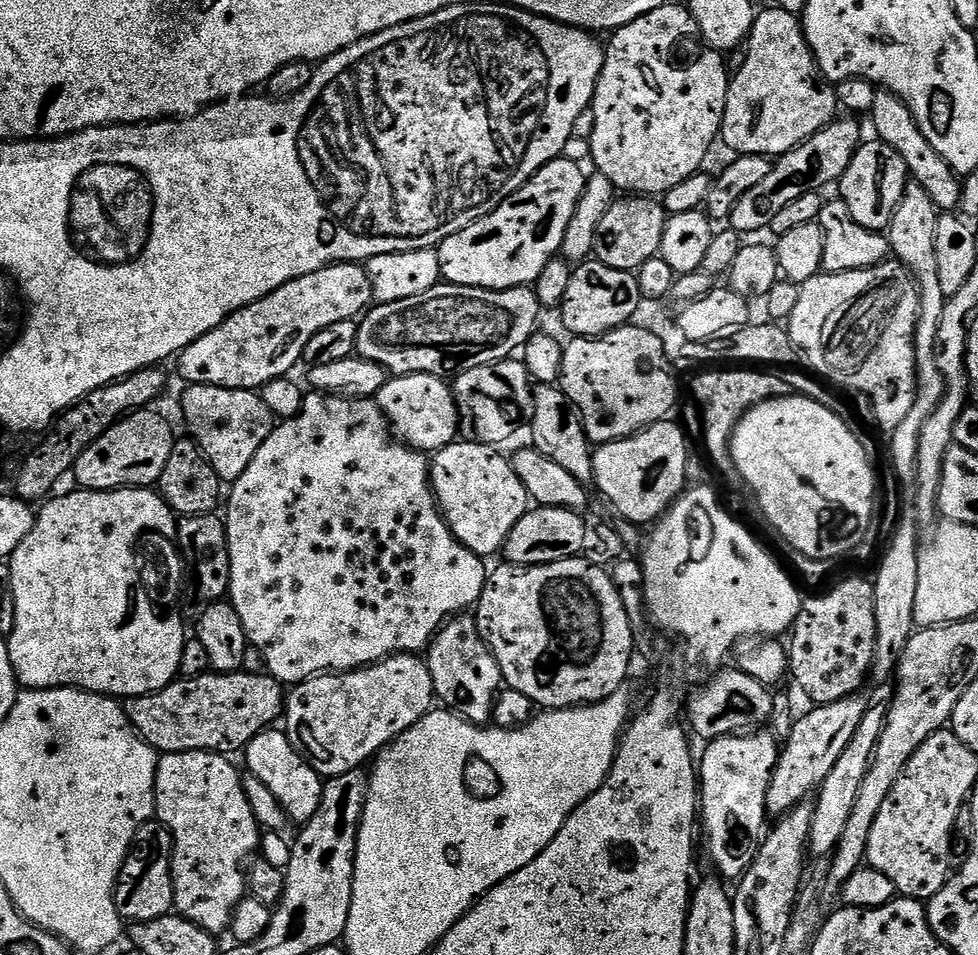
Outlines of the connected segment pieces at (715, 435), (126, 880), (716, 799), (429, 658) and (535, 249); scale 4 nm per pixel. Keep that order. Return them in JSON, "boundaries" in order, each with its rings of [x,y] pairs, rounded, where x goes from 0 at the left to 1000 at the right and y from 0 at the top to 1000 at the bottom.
{"boundaries":[[[[748,383],[745,390],[720,390],[717,392],[716,395],[713,396],[712,399],[708,402],[708,415],[712,418],[712,423],[716,426],[716,436],[720,439],[720,465],[724,468],[724,477],[726,481],[729,482],[730,485],[733,486],[736,490],[745,490],[749,489],[748,485],[748,455],[751,454],[751,450],[755,446],[755,442],[765,430],[770,427],[771,425],[778,423],[779,421],[783,421],[784,419],[790,419],[791,417],[796,417],[797,415],[805,415],[807,414],[808,407],[806,402],[803,400],[801,393],[794,392],[792,394],[792,388],[789,387],[774,387],[772,384],[769,383]]],[[[156,857],[137,873],[135,888],[119,920],[119,952],[128,964],[156,963],[173,958],[178,951],[176,927],[176,872]]],[[[773,764],[768,769],[739,771],[723,776],[720,793],[714,796],[714,850],[718,855],[718,875],[724,883],[724,892],[732,904],[737,918],[744,924],[756,923],[761,912],[769,906],[769,899],[777,889],[781,877],[783,862],[786,858],[783,844],[783,831],[787,823],[789,808],[793,805],[793,796],[798,793],[799,780],[785,764]]],[[[467,643],[450,657],[436,680],[436,692],[443,711],[445,732],[455,742],[467,746],[482,758],[498,759],[503,752],[503,739],[515,716],[509,693],[493,668],[483,643]]],[[[570,165],[548,181],[531,197],[517,212],[508,216],[500,226],[486,230],[476,241],[456,249],[446,260],[450,288],[457,296],[471,297],[482,302],[534,302],[547,298],[554,283],[573,264],[579,245],[579,237],[583,237],[583,228],[587,228],[587,220],[597,206],[599,180],[596,180],[585,168]]]]}

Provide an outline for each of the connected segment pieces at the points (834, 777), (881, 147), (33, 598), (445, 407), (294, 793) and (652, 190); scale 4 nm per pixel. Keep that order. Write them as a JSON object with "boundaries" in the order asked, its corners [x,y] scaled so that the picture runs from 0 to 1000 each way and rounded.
{"boundaries":[[[[889,739],[883,745],[881,756],[877,756],[877,764],[873,764],[873,773],[869,773],[865,785],[861,785],[857,798],[853,798],[853,806],[849,806],[849,810],[845,810],[845,815],[838,820],[836,832],[832,838],[826,879],[826,891],[831,897],[833,895],[848,897],[857,886],[857,877],[861,877],[861,872],[865,870],[869,848],[873,848],[873,840],[877,840],[877,827],[881,823],[881,815],[885,815],[888,801],[892,799],[892,791],[896,788],[898,773],[904,763],[905,749],[903,740],[900,742]]],[[[895,145],[889,147],[889,151],[888,148],[880,150],[869,174],[863,179],[863,184],[857,191],[857,205],[865,212],[865,216],[869,216],[869,224],[873,224],[873,230],[879,237],[904,243],[922,212],[930,185],[926,170],[922,170],[922,161],[918,161],[918,157]]],[[[154,510],[117,511],[108,515],[77,514],[70,515],[66,519],[54,518],[44,529],[46,532],[37,536],[37,546],[31,559],[27,559],[27,563],[22,563],[22,572],[18,572],[18,576],[14,576],[14,580],[10,583],[12,604],[14,605],[16,650],[11,666],[7,667],[7,672],[10,693],[16,703],[16,715],[25,723],[82,720],[86,725],[99,725],[101,729],[116,731],[148,729],[154,725],[166,723],[184,708],[186,681],[190,669],[190,663],[188,663],[190,653],[187,648],[160,649],[160,644],[155,645],[156,637],[151,637],[151,628],[147,628],[147,620],[143,620],[143,612],[139,612],[139,595],[135,595],[135,561],[139,561],[139,557],[143,557],[143,553],[147,553],[147,549],[151,549],[151,540],[169,540],[170,542],[177,540],[176,531],[168,525],[163,514],[156,513]]],[[[421,390],[418,394],[402,393],[382,416],[384,424],[393,430],[401,451],[418,469],[426,473],[445,475],[458,465],[467,464],[471,455],[472,437],[466,424],[466,413],[457,397],[440,390]]],[[[275,760],[255,777],[252,784],[253,807],[268,819],[272,819],[274,826],[280,830],[280,836],[284,836],[284,840],[288,840],[294,858],[300,864],[310,865],[317,861],[317,857],[321,857],[321,852],[325,852],[332,818],[299,780],[293,765],[286,763],[285,766],[284,763],[285,761]]],[[[688,2],[685,6],[677,6],[673,10],[665,10],[665,15],[661,15],[640,27],[629,30],[624,38],[626,43],[621,43],[616,77],[609,87],[603,114],[607,119],[607,140],[603,148],[603,154],[605,154],[605,168],[609,171],[608,179],[615,184],[624,186],[624,191],[635,202],[653,203],[655,206],[666,207],[678,206],[680,201],[689,199],[689,195],[693,195],[693,191],[701,191],[701,186],[706,186],[711,180],[717,179],[721,175],[720,166],[723,165],[724,158],[728,155],[728,150],[731,147],[733,150],[736,142],[736,130],[740,127],[742,103],[744,102],[744,90],[746,87],[746,74],[741,60],[735,53],[720,52],[720,55],[709,67],[703,67],[700,71],[687,64],[687,53],[690,52],[691,45],[694,42],[701,41],[702,38],[709,37],[711,39],[713,34],[712,20],[708,17],[707,12],[700,5],[698,8],[695,2]]]]}

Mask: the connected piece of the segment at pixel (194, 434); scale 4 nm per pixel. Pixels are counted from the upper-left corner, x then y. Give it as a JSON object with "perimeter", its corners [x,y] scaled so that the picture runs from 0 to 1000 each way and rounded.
{"perimeter":[[[192,402],[188,410],[188,440],[195,460],[209,472],[227,505],[239,505],[260,484],[260,475],[276,459],[280,437],[272,421],[253,406],[224,406],[218,402]]]}

